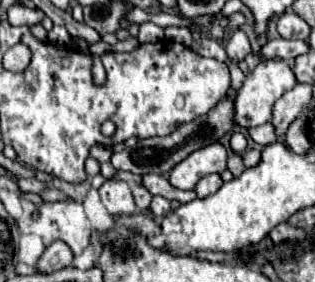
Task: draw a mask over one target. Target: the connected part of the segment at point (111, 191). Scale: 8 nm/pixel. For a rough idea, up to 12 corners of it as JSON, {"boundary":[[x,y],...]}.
{"boundary":[[105,180],[99,196],[111,214],[137,210],[123,180]]}

